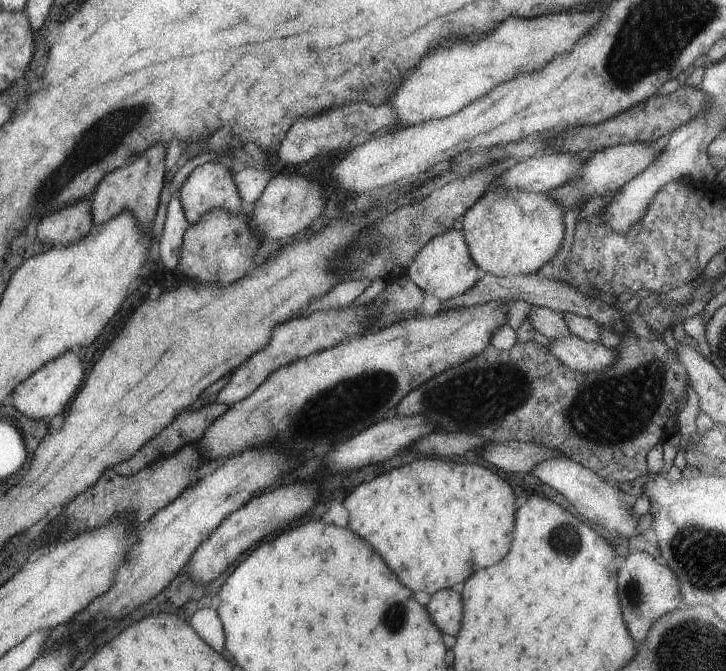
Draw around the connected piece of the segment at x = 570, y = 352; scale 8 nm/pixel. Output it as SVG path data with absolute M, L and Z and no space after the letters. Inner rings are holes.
M574 333L551 340L547 349L566 366L582 372L599 371L616 360L614 350L582 340Z

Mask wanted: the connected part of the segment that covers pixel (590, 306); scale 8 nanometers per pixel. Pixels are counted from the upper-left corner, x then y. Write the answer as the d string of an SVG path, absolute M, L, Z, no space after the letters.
M484 273L484 276L476 282L475 286L470 288L464 294L451 298L447 301L440 301L434 295L427 295L423 302L423 316L431 317L436 313L456 309L470 309L476 305L486 303L500 303L502 301L514 302L517 300L525 300L531 305L540 305L551 308L559 313L572 313L595 320L599 325L612 325L616 317L620 317L623 324L630 323L631 328L638 336L645 339L653 339L654 331L648 326L646 318L636 315L635 312L623 314L619 309L613 308L613 305L603 302L601 299L592 295L584 294L582 291L575 289L574 285L569 285L564 281L553 281L552 279L540 278L536 273L527 275L512 275L507 277L497 277L490 273Z

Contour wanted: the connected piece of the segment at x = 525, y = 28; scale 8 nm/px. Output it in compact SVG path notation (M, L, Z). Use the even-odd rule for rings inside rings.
M592 10L592 12L574 12L574 14L572 12L558 12L558 14L538 16L532 20L508 18L498 26L496 32L492 32L490 36L486 36L482 40L464 41L458 42L458 44L448 42L448 44L440 46L438 50L430 52L401 82L399 89L389 97L388 103L392 103L398 111L398 127L420 124L428 119L446 118L517 76L542 70L555 56L569 53L582 35L598 26L602 15L598 10Z

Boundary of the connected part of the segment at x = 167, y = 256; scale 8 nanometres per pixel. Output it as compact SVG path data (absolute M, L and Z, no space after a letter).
M173 196L167 207L165 225L159 243L160 259L168 270L174 270L178 266L184 233L190 225L181 200Z

